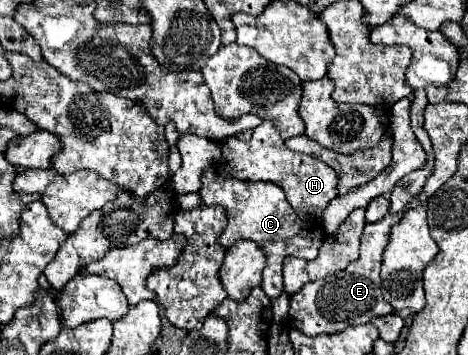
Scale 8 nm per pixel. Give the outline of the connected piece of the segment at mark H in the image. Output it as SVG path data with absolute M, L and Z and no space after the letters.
M262 121L252 135L252 141L244 143L234 137L226 139L222 143L222 157L220 157L220 167L230 173L236 179L242 181L272 181L278 187L284 189L288 203L296 211L298 217L304 217L304 221L318 225L322 211L326 205L338 195L336 193L336 173L322 163L320 159L312 155L302 155L294 153L284 145L284 139L280 133L270 125L270 121Z

